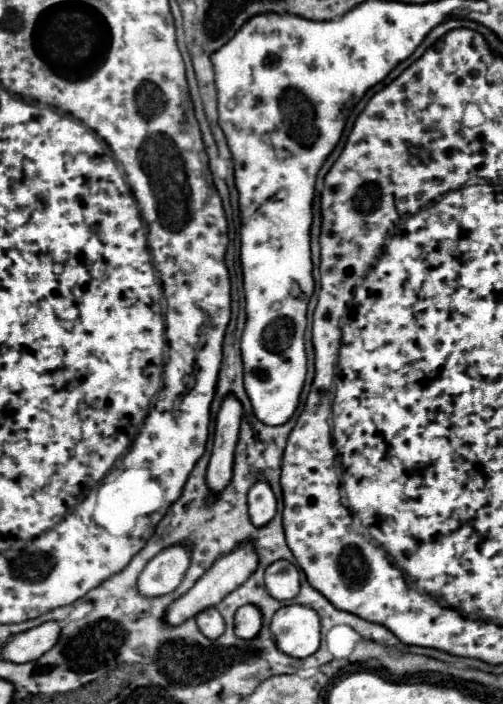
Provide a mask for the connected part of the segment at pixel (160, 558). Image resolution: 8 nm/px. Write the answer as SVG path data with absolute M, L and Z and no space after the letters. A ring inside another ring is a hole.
M170 546L154 556L138 576L138 592L142 596L170 594L182 582L190 564L190 552L182 546Z

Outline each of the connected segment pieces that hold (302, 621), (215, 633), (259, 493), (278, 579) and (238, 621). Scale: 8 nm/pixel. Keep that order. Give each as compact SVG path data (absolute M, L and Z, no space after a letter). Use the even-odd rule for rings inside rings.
M292 604L276 610L270 632L276 646L292 658L306 658L320 646L320 618L308 606Z
M206 608L206 610L198 612L196 624L198 624L200 632L210 640L216 640L218 636L224 634L224 618L220 616L220 612L216 608Z
M266 480L256 482L248 490L248 514L250 514L250 522L258 528L266 526L266 522L270 522L274 518L276 498L274 498L272 488Z
M288 560L272 562L264 572L264 582L266 590L276 600L290 600L300 592L300 574Z
M246 604L236 612L234 624L236 624L234 632L238 634L238 638L246 638L246 640L256 638L260 632L260 626L262 626L262 614L256 606Z

